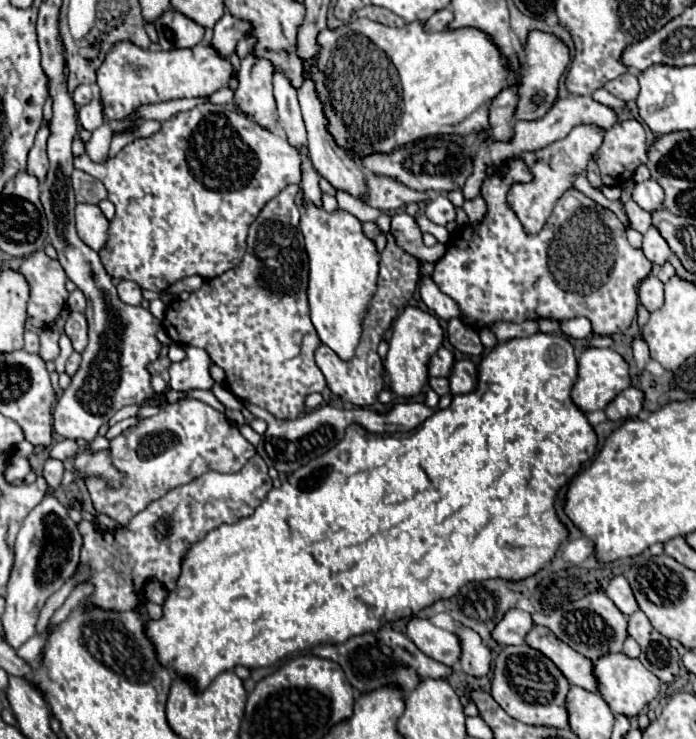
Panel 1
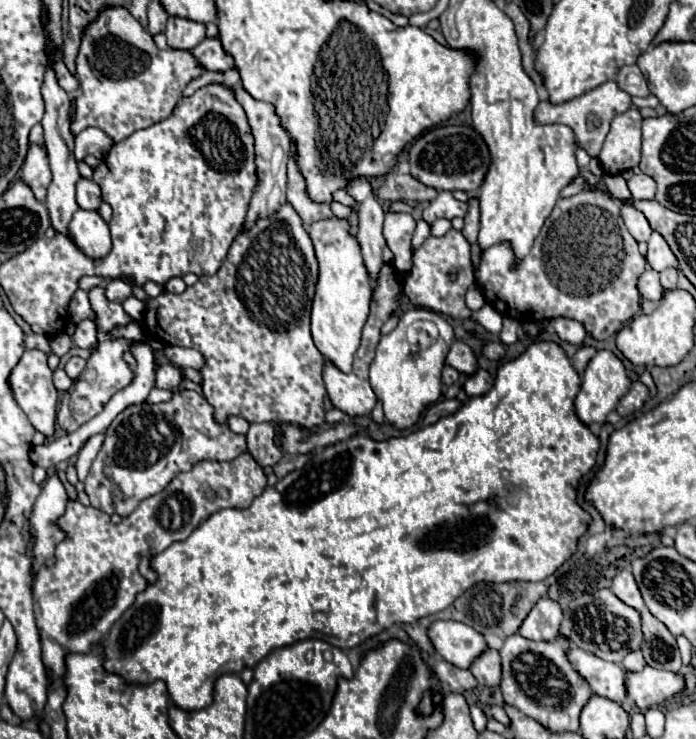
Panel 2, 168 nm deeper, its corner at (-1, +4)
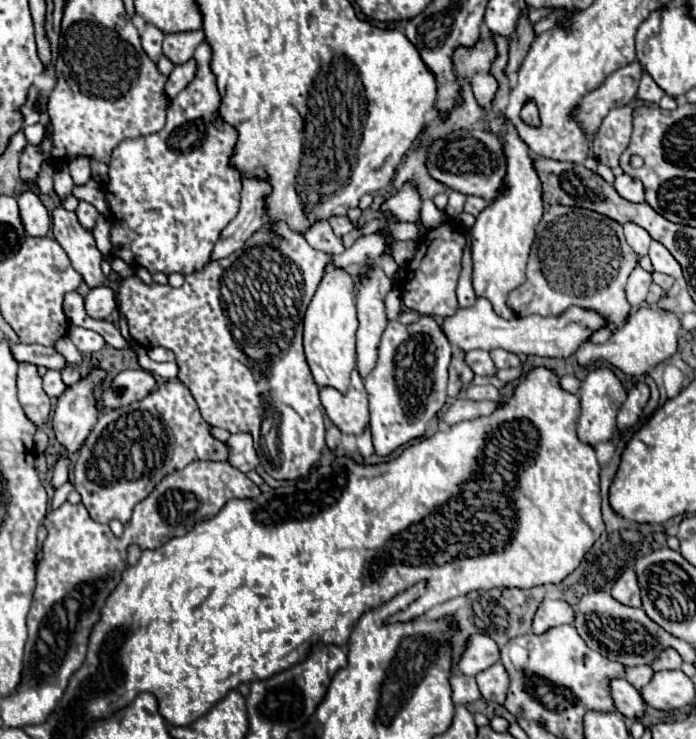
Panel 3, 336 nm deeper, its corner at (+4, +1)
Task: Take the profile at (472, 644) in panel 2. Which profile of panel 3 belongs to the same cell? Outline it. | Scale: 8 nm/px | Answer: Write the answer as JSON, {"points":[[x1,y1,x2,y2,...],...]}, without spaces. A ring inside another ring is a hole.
{"points":[[472,635,468,649,464,651,458,663,458,669,464,675,478,675,480,671,488,669,498,661,500,661,500,651,494,639,490,639,488,635]]}

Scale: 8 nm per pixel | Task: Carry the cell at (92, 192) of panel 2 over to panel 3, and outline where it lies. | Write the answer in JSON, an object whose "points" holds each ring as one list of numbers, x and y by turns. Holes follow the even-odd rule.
{"points":[[80,201,78,209,76,209,76,215,78,215,80,225,82,225,86,231,92,231,92,229,94,229,96,217,98,217,98,211,94,209,94,205,90,205,90,203,86,203,86,201]]}

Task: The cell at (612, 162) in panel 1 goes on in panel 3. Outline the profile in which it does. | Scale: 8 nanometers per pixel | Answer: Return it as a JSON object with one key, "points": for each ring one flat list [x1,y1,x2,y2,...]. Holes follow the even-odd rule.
{"points":[[624,105,612,109,604,119,594,137,592,151,598,161,608,167,618,167,618,159,630,143,632,135,632,107]]}

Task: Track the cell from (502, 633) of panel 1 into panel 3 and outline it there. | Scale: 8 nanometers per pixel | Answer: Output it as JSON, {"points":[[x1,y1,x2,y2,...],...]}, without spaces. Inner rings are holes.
{"points":[[544,599,540,609,536,611,534,623,532,623,532,633,544,633,550,627,558,627,564,623,574,621,574,609,566,601,558,599]]}

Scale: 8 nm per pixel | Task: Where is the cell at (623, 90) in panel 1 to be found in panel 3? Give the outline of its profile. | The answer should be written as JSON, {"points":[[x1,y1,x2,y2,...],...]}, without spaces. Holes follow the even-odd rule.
{"points":[[644,75,640,81,640,89,638,89,638,99,644,99,648,103,658,103,666,93,654,83,654,79,650,79,650,75]]}

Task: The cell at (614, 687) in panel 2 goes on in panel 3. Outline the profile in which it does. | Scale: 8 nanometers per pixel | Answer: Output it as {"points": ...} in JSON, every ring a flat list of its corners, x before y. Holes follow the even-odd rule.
{"points":[[614,679,612,685,612,697,616,701,616,709,628,717,628,719,642,719,646,713,646,703,638,689,634,689,626,679]]}

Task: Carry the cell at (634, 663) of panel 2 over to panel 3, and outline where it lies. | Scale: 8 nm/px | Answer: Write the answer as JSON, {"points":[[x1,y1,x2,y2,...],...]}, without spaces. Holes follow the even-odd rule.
{"points":[[638,665,638,667,628,667,626,669,626,681,632,683,636,689,642,689,646,683,650,683,654,671,650,665]]}

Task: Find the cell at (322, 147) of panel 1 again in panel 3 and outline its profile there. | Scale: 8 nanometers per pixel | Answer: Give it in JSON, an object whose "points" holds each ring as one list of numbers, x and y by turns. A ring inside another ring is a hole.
{"points":[[374,263,362,265,358,269,358,275,362,279,358,279,358,293,356,293,356,307,358,307,358,331,356,331,356,369,362,375,362,379,376,367,376,359,378,359,378,343,382,337,382,331,386,329,386,313,384,313,384,297,388,295,388,291,392,289,392,281,384,275,384,271,380,267,376,267]]}

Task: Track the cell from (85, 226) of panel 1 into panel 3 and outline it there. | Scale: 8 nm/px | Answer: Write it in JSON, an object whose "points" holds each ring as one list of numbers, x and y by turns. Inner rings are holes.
{"points":[[58,205,52,211,52,233,54,233,54,239,68,253,72,267,82,275,84,283,90,289,104,285,106,277,100,271,102,253,96,249,92,233,88,233,78,223,76,213,66,211,62,205]]}

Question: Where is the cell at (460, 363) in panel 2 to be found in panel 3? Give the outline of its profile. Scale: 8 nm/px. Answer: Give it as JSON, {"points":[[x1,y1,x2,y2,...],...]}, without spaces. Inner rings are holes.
{"points":[[474,349,474,351,468,351,466,353,466,363,472,367,472,371,476,375,482,375,482,377,494,377,496,375,496,365,494,361,490,359,488,351,482,351,482,349]]}

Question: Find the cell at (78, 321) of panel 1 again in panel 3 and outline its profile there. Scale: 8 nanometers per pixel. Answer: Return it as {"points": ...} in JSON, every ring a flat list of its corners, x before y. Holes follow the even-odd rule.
{"points":[[70,327,68,337,72,339,72,343,74,343,82,353,100,351,100,349,106,345,106,341,102,339,102,335,98,335,96,331,84,329,84,327]]}

